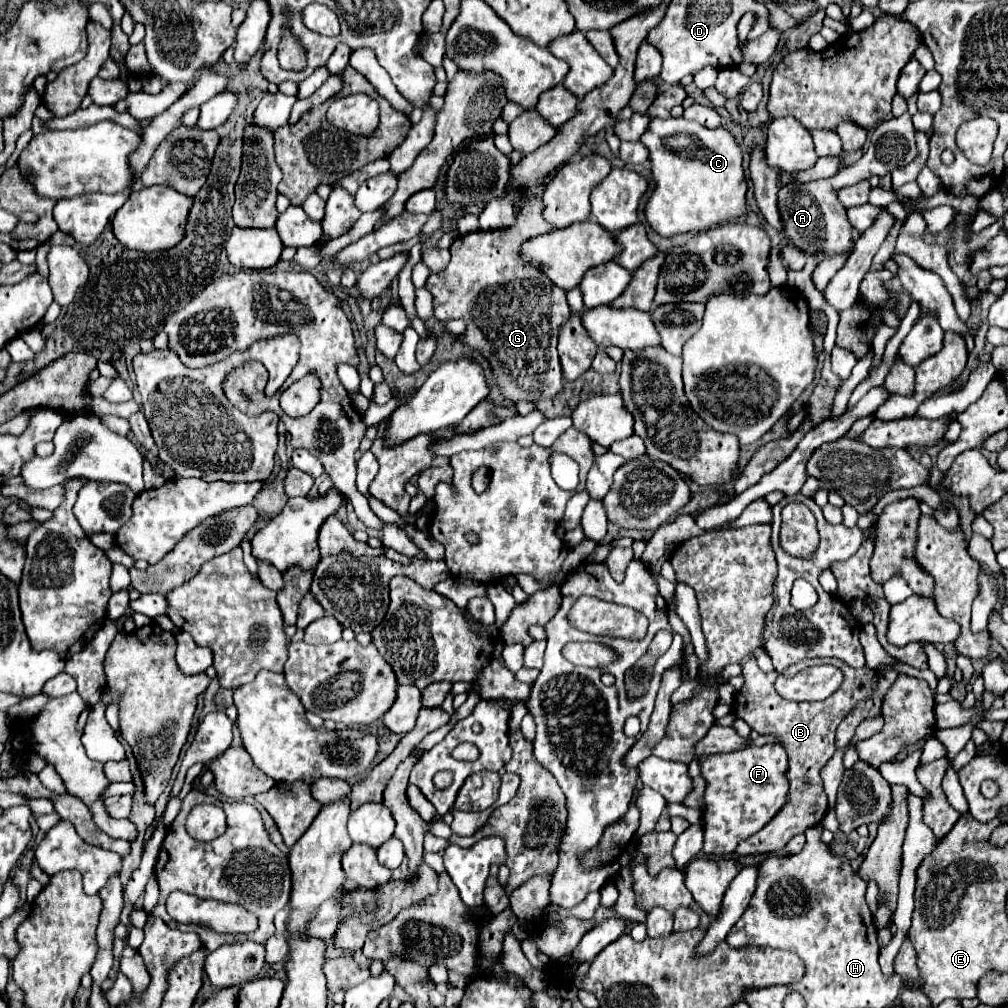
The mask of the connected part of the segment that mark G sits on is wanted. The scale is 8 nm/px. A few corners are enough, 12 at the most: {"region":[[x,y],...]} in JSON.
{"region":[[530,200],[510,230],[458,236],[430,274],[434,316],[488,360],[510,402],[564,390],[566,292],[520,260],[552,230]]}

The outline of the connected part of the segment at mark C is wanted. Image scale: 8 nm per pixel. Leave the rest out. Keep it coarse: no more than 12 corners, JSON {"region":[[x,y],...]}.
{"region":[[652,118],[640,142],[660,236],[746,212],[742,150],[722,128]]}

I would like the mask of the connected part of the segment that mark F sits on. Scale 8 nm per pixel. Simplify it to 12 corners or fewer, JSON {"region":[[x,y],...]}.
{"region":[[780,744],[702,756],[704,852],[726,856],[788,792]]}

